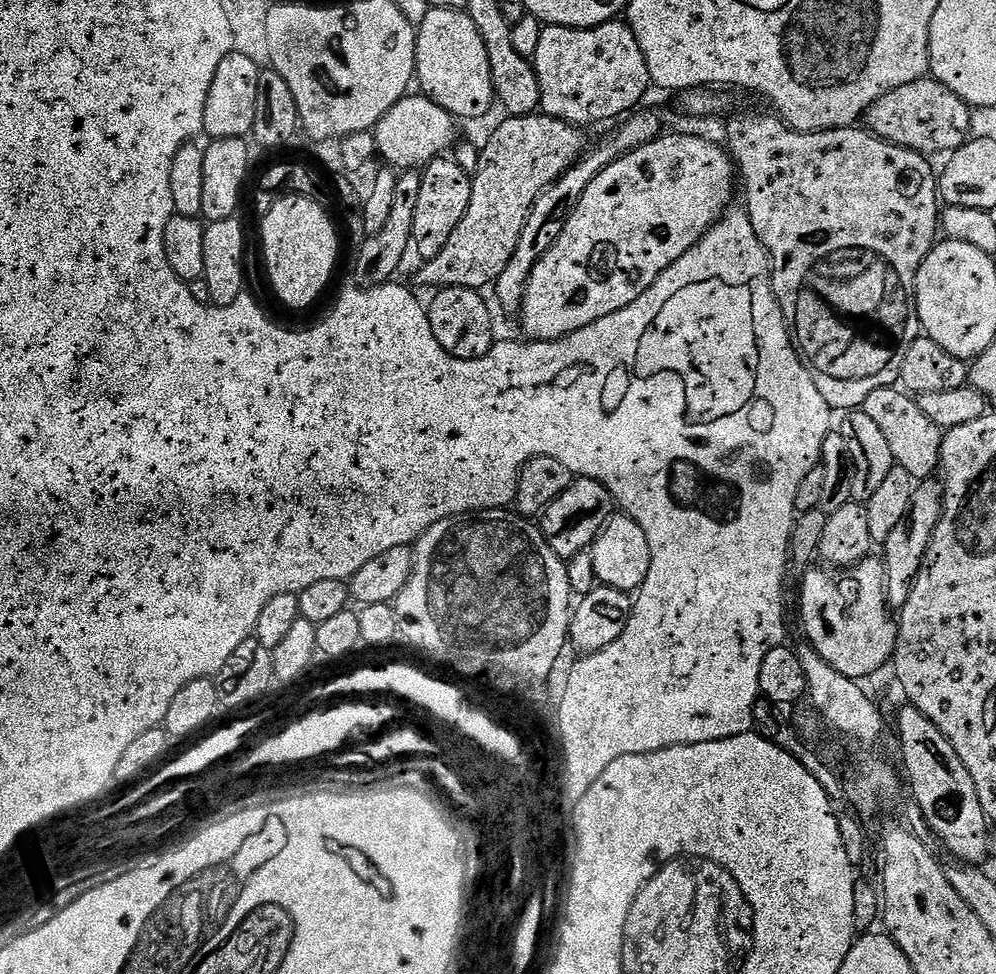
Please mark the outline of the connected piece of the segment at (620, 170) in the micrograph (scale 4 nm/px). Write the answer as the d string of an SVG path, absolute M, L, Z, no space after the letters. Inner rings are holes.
M661 134L646 146L636 148L633 152L627 152L626 155L619 156L613 164L606 166L606 170L602 170L602 174L598 174L598 178L594 178L594 182L590 182L590 186L586 186L586 194L582 194L578 206L574 206L562 234L558 234L554 246L550 246L548 253L534 266L534 270L526 282L524 300L520 304L518 313L520 324L524 327L525 334L523 333L523 335L528 340L557 340L566 334L574 334L578 330L582 330L582 326L590 326L590 322L598 322L598 318L606 318L606 314L614 314L618 310L630 306L630 302L634 302L642 294L646 294L646 290L650 290L650 286L654 286L656 279L666 270L670 270L674 266L674 262L678 262L682 258L682 254L693 251L696 243L711 230L712 225L724 215L729 207L724 195L732 188L731 182L727 180L730 164L725 153L721 152L710 141L703 140L700 136Z

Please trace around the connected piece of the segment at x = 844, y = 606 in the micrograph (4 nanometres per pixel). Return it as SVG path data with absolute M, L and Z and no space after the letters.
M870 554L843 574L833 574L824 566L816 567L805 571L809 572L800 588L800 620L808 635L807 643L834 670L851 680L863 681L864 676L874 675L896 654L898 624L893 609L888 607L886 566L879 555Z

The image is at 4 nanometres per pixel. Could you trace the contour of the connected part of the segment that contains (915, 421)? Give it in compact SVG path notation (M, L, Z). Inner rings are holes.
M896 386L874 390L874 394L866 398L862 410L870 414L870 418L874 418L878 426L882 426L882 435L886 437L886 442L890 442L893 461L905 468L917 481L929 479L935 473L932 471L940 468L944 432L934 426L934 422L930 422L926 414L922 414L922 406L918 406L915 395Z

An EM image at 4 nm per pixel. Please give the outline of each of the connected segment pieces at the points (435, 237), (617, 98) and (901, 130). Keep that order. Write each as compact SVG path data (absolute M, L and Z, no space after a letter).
M437 158L424 165L420 181L422 191L418 193L418 206L414 210L411 247L420 255L421 261L426 261L434 258L434 254L446 246L458 222L462 222L470 206L472 178L466 170L462 170L462 166L458 166L455 158Z
M620 18L593 28L567 28L557 24L545 26L542 38L538 41L534 67L540 87L539 111L577 126L600 124L615 116L627 117L639 105L636 103L647 94L652 84L642 46L638 46L638 38L634 38L631 26Z
M925 78L898 86L898 90L890 90L890 94L882 94L882 98L868 108L866 128L878 138L921 154L951 154L969 139L972 111L954 90L942 86L942 82Z

